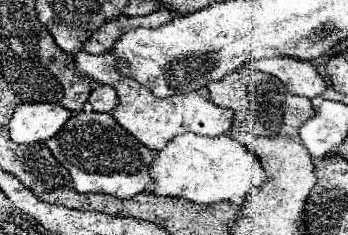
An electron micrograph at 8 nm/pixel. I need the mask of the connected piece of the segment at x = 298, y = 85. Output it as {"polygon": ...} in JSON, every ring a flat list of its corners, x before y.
{"polygon":[[289,56,261,58,261,60,249,60,247,66,279,78,285,84,287,92,297,96,315,98,327,88,327,82,317,74,317,70,309,62,297,58,289,58]]}

